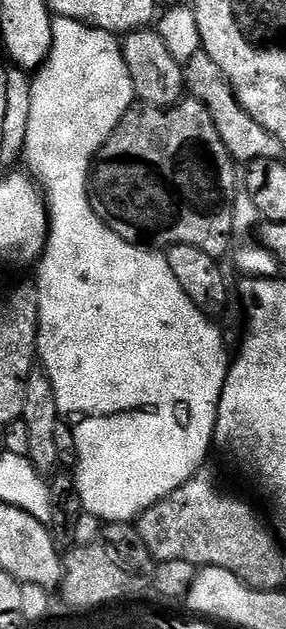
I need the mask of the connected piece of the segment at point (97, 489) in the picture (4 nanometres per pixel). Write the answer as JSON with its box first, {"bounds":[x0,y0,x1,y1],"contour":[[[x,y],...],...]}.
{"bounds":[22,18,230,524],"contour":[[[53,18],[52,48],[48,54],[48,60],[31,76],[31,85],[29,125],[26,126],[22,159],[23,162],[28,162],[27,170],[42,188],[42,194],[48,204],[48,244],[44,246],[44,253],[38,260],[40,276],[37,277],[36,283],[34,282],[40,310],[40,324],[36,338],[38,363],[54,389],[54,401],[58,405],[61,420],[67,423],[74,433],[76,446],[74,480],[83,510],[89,515],[98,517],[105,524],[131,524],[139,520],[143,511],[150,509],[170,493],[174,493],[174,489],[190,481],[192,476],[205,466],[204,458],[207,457],[208,450],[213,450],[214,447],[216,414],[224,382],[228,376],[230,351],[228,355],[219,329],[204,316],[207,314],[197,307],[194,301],[190,301],[190,297],[186,297],[182,285],[178,285],[178,277],[170,273],[167,258],[155,250],[122,241],[122,237],[114,234],[97,217],[88,200],[88,180],[94,157],[99,155],[102,145],[114,133],[124,114],[132,110],[136,99],[136,90],[130,81],[130,69],[126,69],[121,40],[113,32],[103,31],[97,27],[87,27],[84,23],[73,19]]]}

